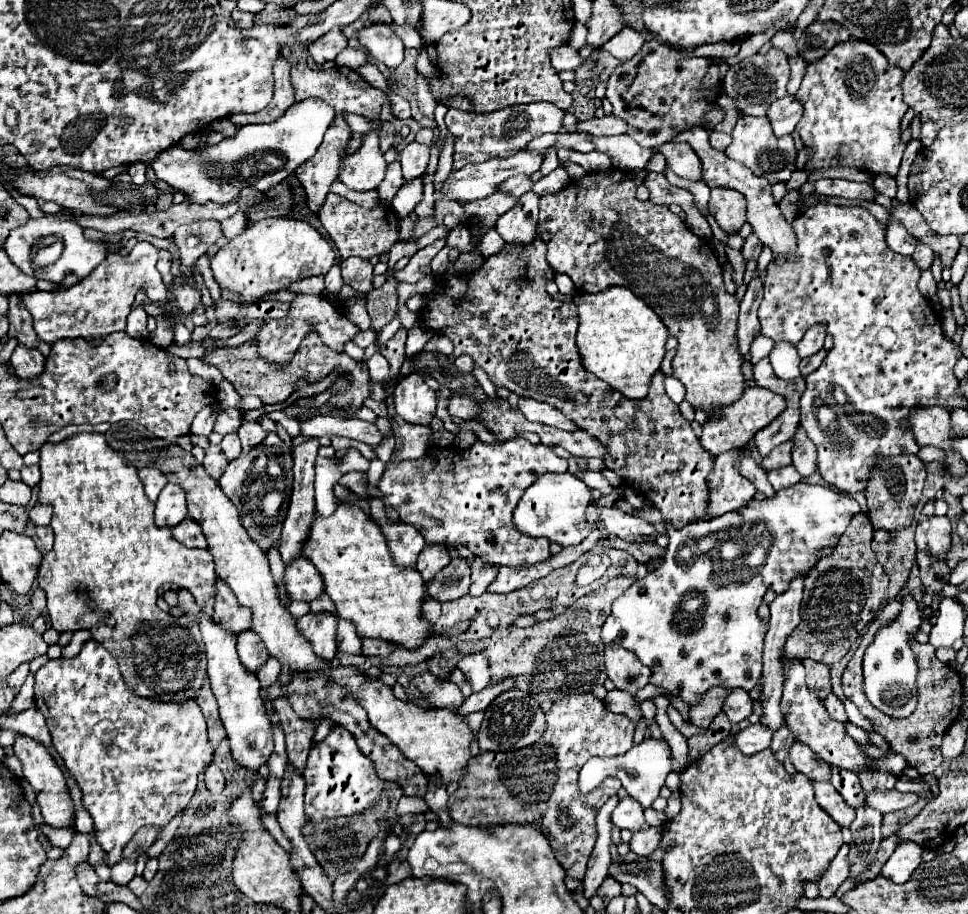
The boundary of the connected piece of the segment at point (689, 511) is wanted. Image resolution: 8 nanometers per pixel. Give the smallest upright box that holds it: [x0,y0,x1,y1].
[421,239,713,527]

